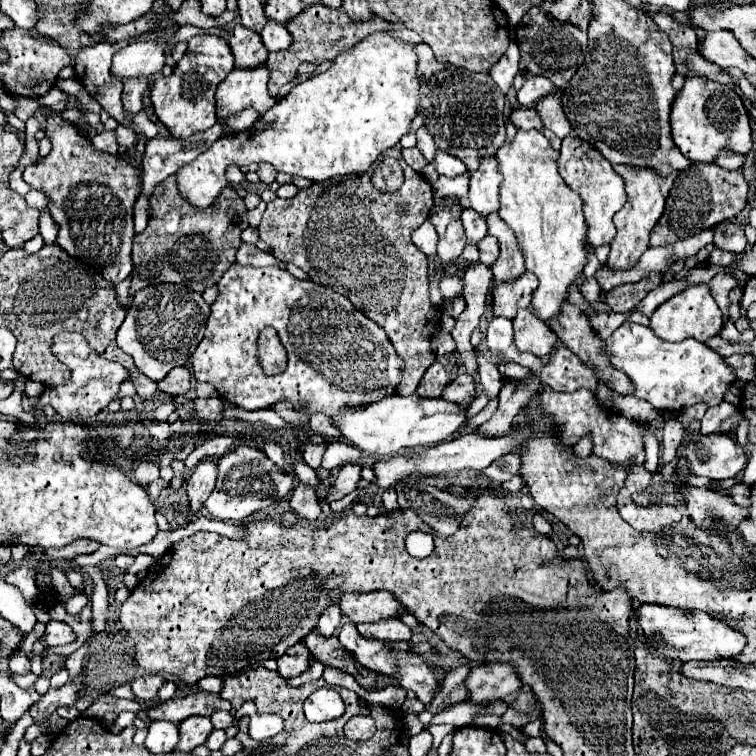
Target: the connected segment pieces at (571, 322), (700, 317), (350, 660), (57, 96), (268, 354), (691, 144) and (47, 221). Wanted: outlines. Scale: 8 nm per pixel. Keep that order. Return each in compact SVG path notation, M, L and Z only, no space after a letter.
M564 301L562 309L560 309L560 315L556 315L554 319L550 319L550 321L548 321L548 327L558 335L558 339L560 339L572 353L576 353L576 357L580 357L580 361L584 361L586 367L590 367L590 369L596 373L596 377L598 377L600 383L608 385L608 387L610 387L612 391L616 391L618 395L632 395L632 393L634 393L632 381L630 381L624 373L612 369L612 365L608 365L608 355L600 353L602 347L604 347L604 341L598 339L598 335L592 331L592 327L590 327L590 323L588 323L588 317L582 315L582 311L580 311L576 305L572 305L570 301Z
M692 285L686 291L674 295L672 299L668 299L666 303L662 303L654 315L650 317L650 329L664 341L684 341L688 337L704 343L706 339L714 337L720 333L722 329L722 311L718 309L714 297L710 295L708 285Z
M314 631L314 633L308 633L304 643L310 649L310 653L314 655L314 659L320 661L322 665L336 667L344 673L350 673L356 679L356 683L360 687L364 687L366 691L376 689L376 675L364 673L364 669L360 669L360 665L356 665L356 659L352 657L352 653L348 653L336 637L326 639L318 631Z
M50 89L44 97L40 97L40 103L42 105L54 105L54 103L60 103L60 101L64 101L64 103L68 103L70 101L70 95L66 95L66 93L62 93L60 89Z
M266 327L258 337L260 365L266 375L278 375L286 369L286 351L272 327Z
M688 77L684 89L678 93L672 105L670 119L674 143L692 163L714 163L722 149L738 155L752 151L750 117L744 109L742 99L726 85L700 81L700 77Z
M42 209L42 211L40 211L40 235L44 237L44 243L46 243L46 245L56 243L58 225L56 225L56 221L52 219L52 215L48 213L48 209Z

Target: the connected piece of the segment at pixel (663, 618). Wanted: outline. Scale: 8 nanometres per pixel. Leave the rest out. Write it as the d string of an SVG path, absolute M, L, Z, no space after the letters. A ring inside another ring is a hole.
M640 605L638 609L638 623L648 637L648 641L666 657L680 659L680 661L714 661L722 657L738 655L744 645L746 637L728 627L724 621L708 617L706 613L676 613L674 609L660 609L656 605Z

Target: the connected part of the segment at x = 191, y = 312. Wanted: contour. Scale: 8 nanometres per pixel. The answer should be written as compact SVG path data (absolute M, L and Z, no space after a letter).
M154 285L134 295L126 319L118 329L118 347L134 359L134 365L152 381L162 381L174 367L186 367L196 345L204 337L210 307L200 293L184 285Z

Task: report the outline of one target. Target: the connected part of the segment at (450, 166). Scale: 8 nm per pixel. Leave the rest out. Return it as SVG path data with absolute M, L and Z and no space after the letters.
M436 151L434 165L436 165L438 175L444 175L444 177L456 177L456 175L462 175L468 171L460 159L456 159L444 151Z

